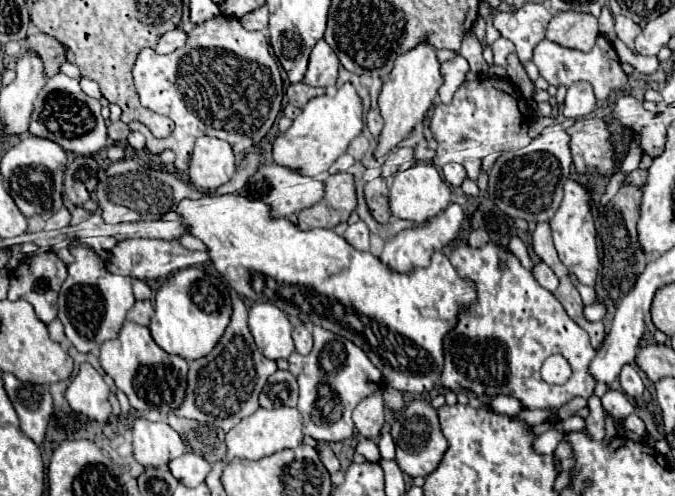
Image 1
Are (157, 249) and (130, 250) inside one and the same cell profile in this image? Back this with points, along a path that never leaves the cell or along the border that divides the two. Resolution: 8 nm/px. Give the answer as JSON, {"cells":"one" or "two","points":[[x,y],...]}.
{"cells":"one","points":[[146,246]]}

